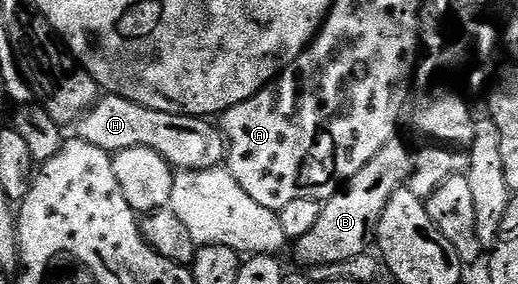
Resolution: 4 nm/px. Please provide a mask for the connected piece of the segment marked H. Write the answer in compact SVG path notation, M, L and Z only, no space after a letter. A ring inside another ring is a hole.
M106 94L76 121L76 136L111 154L132 150L132 146L144 146L148 150L156 150L156 154L160 154L160 158L164 158L175 170L206 171L219 167L226 158L226 139L215 125L213 128L210 124L213 123L206 118L164 114L164 110L152 110L123 96Z

